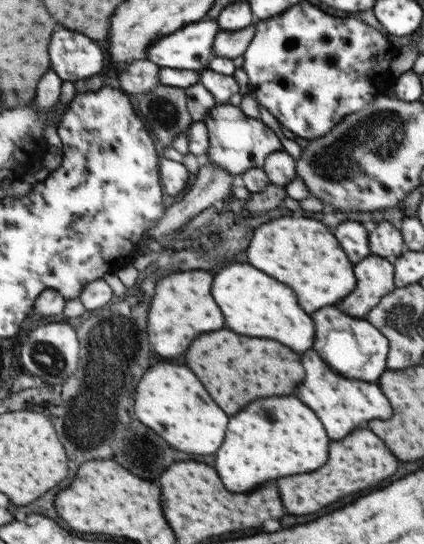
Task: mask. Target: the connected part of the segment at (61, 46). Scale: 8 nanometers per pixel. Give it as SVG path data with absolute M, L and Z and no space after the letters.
M59 30L49 44L51 68L64 81L75 82L97 75L105 64L103 50L87 36Z

